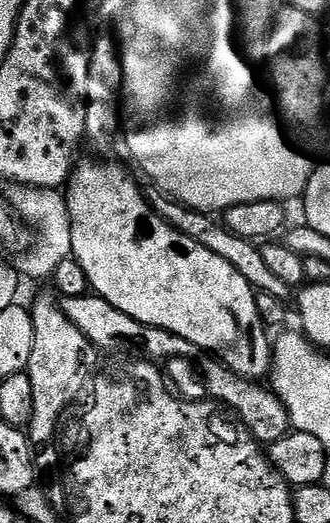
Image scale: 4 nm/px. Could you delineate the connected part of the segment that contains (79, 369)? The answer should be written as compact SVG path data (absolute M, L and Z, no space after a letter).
M43 296L29 311L33 318L33 354L29 357L26 374L33 388L33 408L31 420L25 431L32 445L47 444L59 428L63 411L78 398L87 384L91 372L91 359L97 356L95 345L73 326L62 310L58 299Z

